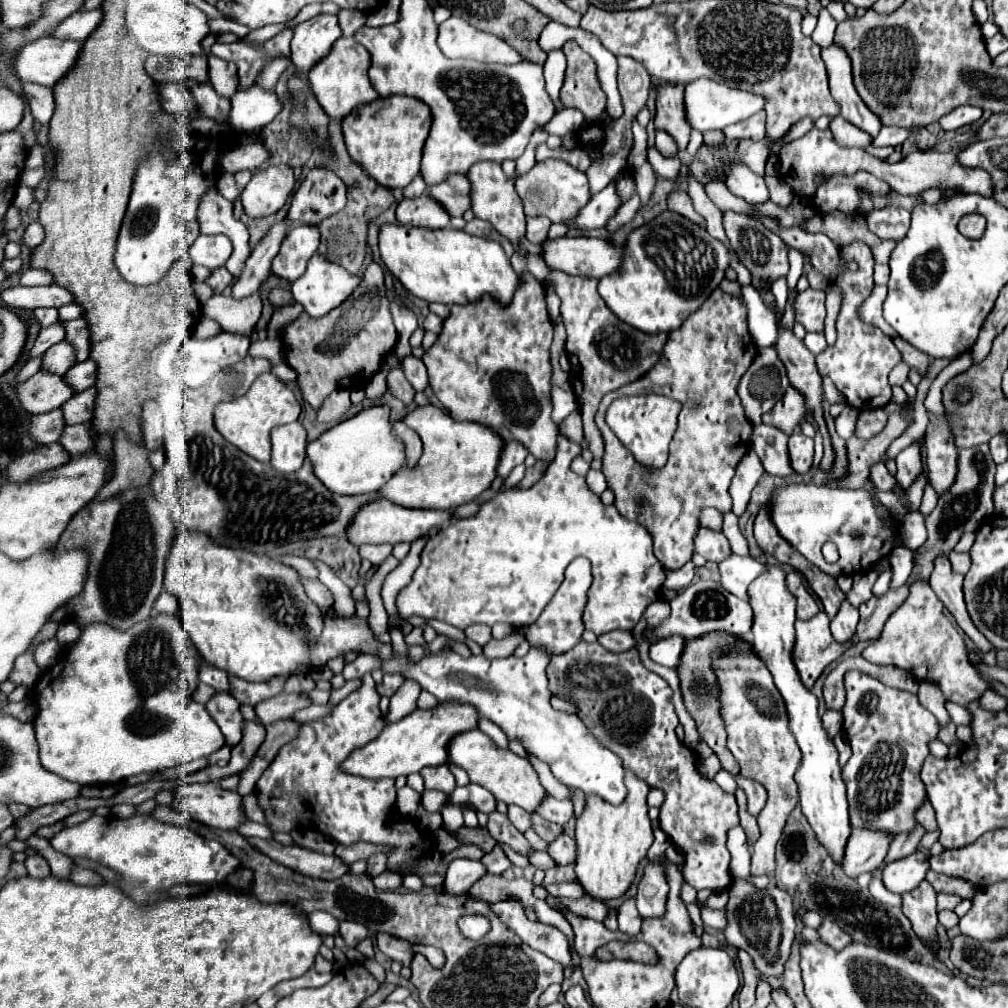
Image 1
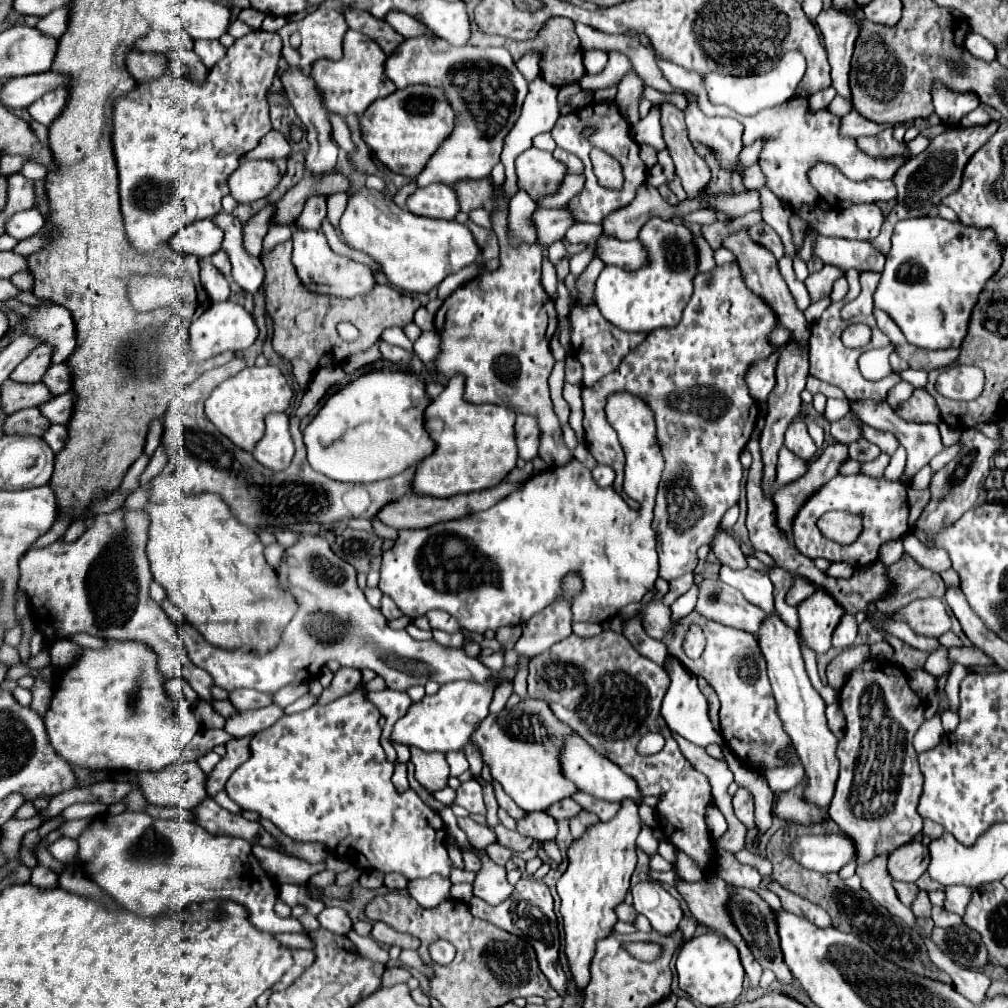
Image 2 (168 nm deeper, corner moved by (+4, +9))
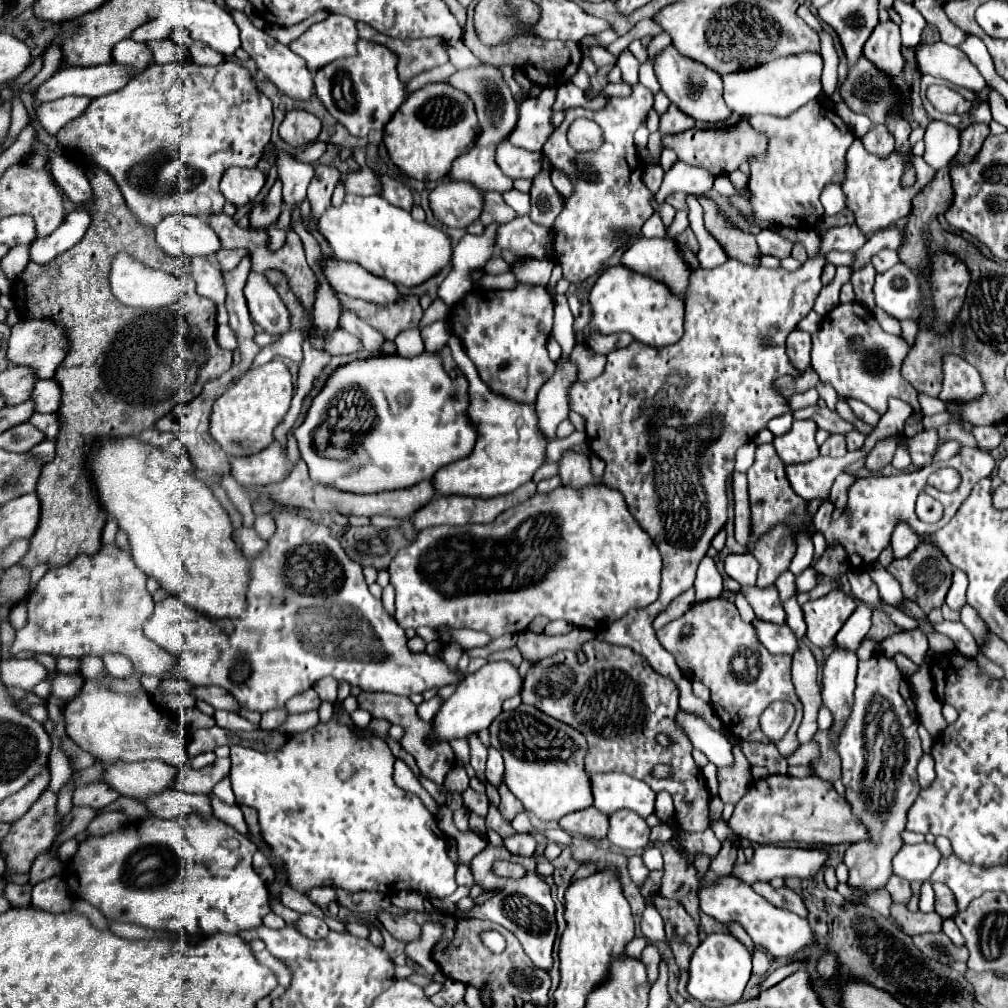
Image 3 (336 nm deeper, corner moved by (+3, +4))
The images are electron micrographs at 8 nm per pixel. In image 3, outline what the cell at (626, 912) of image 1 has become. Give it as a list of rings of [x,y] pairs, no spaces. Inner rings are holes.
[[[647,944],[645,950],[643,950],[641,960],[645,960],[647,970],[649,970],[649,978],[651,978],[651,984],[653,984],[653,982],[657,980],[657,964],[659,964],[659,960],[661,960],[657,946],[655,946],[655,944]]]

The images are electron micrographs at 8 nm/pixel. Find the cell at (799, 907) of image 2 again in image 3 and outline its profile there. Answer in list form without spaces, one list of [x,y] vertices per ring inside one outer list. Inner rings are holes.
[[[753,882],[751,888],[757,894],[761,894],[767,902],[771,902],[773,906],[777,906],[777,908],[791,910],[791,912],[795,912],[801,918],[807,918],[807,914],[809,914],[807,908],[805,908],[805,904],[803,904],[803,900],[793,890],[789,890],[785,886],[783,888],[773,888],[769,882]]]

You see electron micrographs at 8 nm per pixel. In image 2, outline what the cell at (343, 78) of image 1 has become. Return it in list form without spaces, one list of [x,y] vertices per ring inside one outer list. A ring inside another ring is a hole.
[[[348,31],[344,37],[344,57],[342,59],[338,61],[318,59],[312,65],[312,77],[324,93],[326,109],[340,117],[348,117],[348,115],[360,117],[372,101],[384,99],[390,93],[394,93],[396,85],[386,77],[384,61],[386,61],[386,53],[380,49],[378,43],[374,43],[370,37],[358,31]]]

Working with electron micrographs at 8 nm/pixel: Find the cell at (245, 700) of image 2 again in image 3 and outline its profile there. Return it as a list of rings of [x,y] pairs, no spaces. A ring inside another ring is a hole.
[[[201,686],[201,688],[191,690],[191,694],[193,694],[197,700],[209,702],[215,710],[229,710],[229,712],[239,712],[239,710],[243,710],[243,706],[241,706],[231,694],[227,694],[227,690],[223,690],[223,688],[219,688],[219,686]]]

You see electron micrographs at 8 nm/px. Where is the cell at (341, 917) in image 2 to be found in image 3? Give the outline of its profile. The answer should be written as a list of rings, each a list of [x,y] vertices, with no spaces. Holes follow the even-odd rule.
[[[303,914],[301,920],[295,924],[295,928],[307,938],[323,938],[329,934],[329,926],[325,924],[325,920],[311,914]]]

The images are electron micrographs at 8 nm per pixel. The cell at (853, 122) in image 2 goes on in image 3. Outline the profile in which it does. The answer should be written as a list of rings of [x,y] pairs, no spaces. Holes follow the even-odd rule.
[[[871,126],[869,132],[865,136],[861,136],[861,142],[869,152],[873,152],[877,156],[887,156],[895,148],[895,138],[887,130],[887,126]]]

